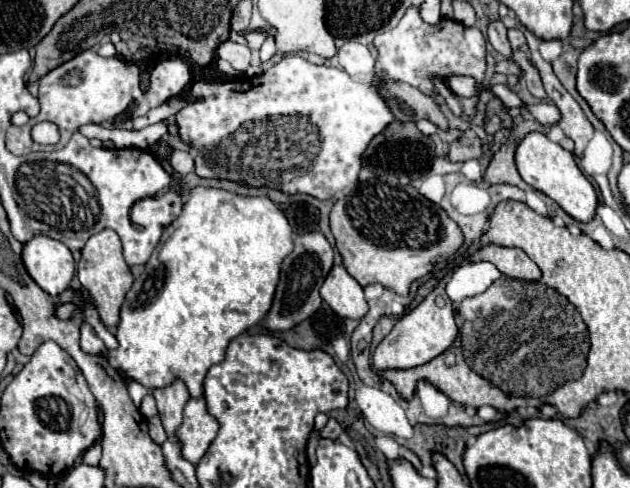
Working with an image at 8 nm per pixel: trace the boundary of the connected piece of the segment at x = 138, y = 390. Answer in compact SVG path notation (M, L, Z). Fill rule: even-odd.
M126 378L125 383L132 401L135 403L135 406L139 409L142 399L145 395L147 395L150 392L150 390L138 383L137 381L130 378Z

